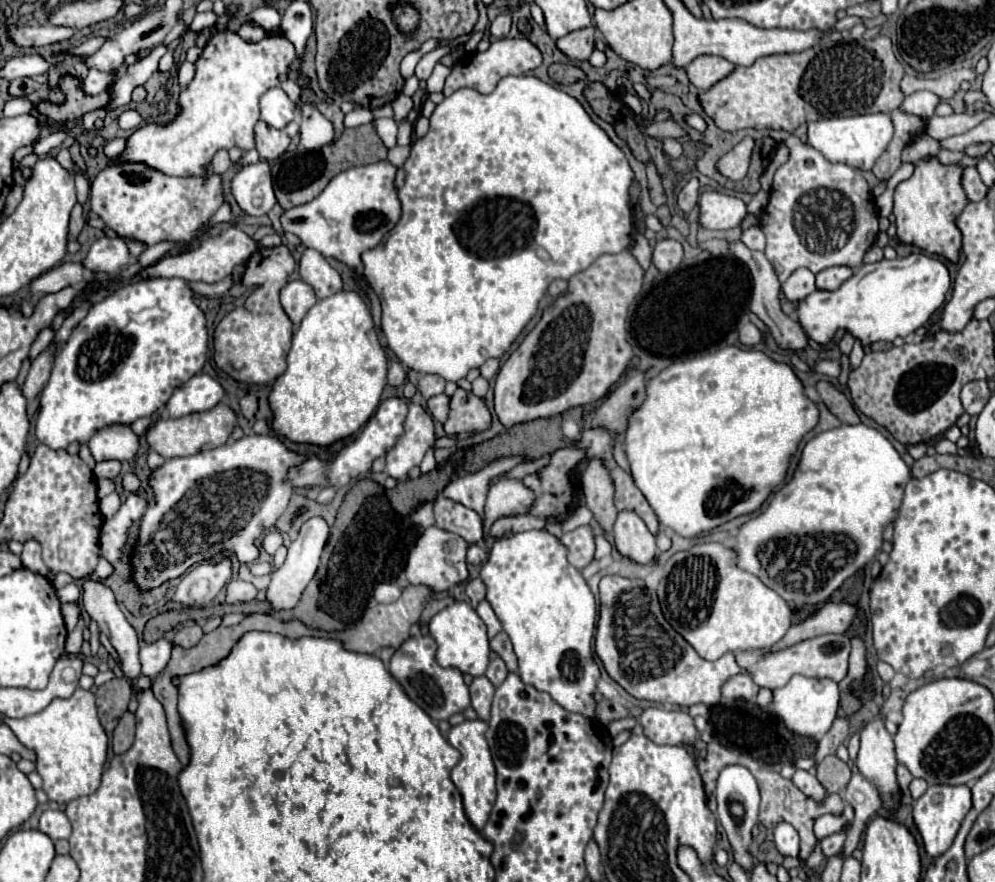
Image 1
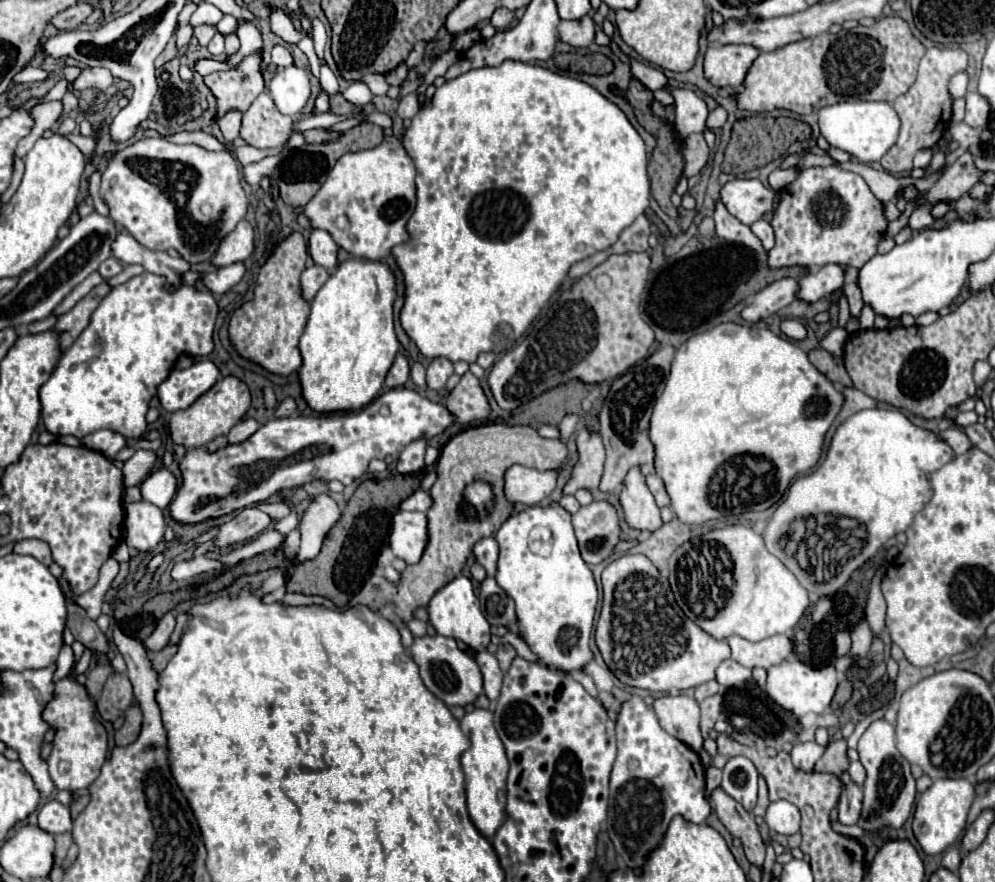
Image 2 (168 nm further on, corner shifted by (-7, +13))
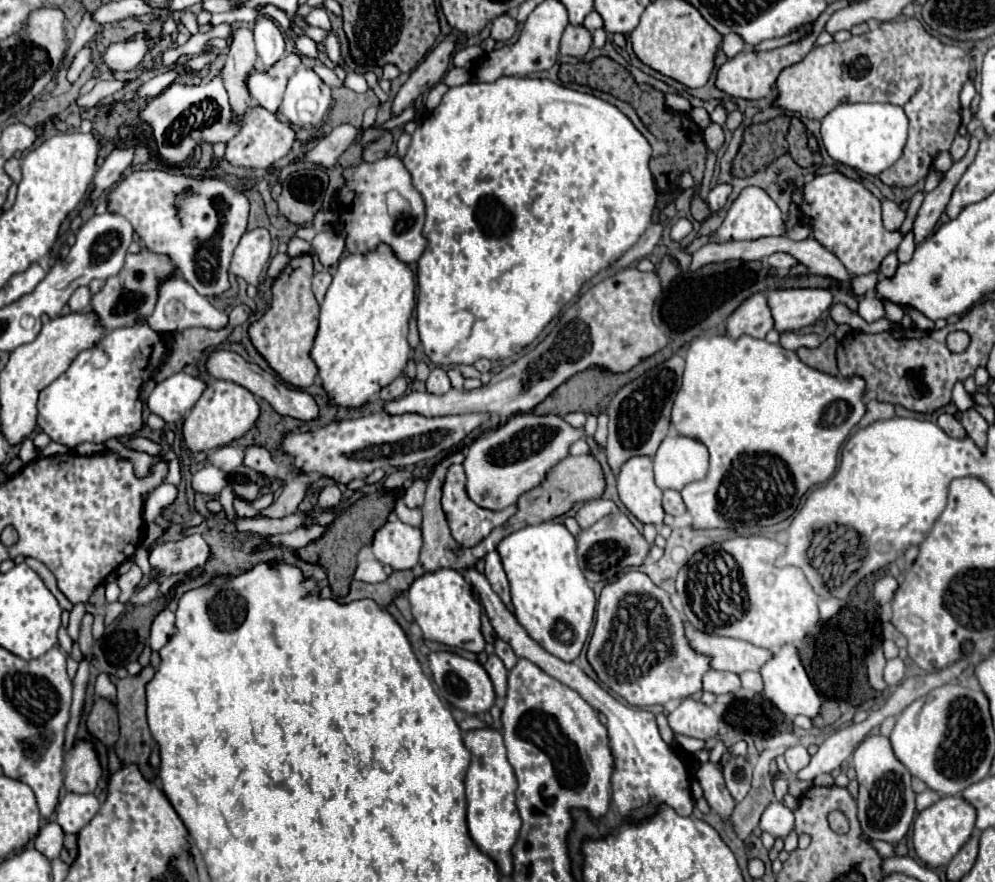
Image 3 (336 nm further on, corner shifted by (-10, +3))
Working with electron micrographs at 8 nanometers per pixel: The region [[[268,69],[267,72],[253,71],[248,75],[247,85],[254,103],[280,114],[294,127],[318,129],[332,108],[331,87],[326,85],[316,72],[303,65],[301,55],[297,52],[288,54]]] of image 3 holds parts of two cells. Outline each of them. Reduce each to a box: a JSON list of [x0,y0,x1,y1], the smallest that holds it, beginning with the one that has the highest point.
[[247,52,303,114],[279,65,332,129]]

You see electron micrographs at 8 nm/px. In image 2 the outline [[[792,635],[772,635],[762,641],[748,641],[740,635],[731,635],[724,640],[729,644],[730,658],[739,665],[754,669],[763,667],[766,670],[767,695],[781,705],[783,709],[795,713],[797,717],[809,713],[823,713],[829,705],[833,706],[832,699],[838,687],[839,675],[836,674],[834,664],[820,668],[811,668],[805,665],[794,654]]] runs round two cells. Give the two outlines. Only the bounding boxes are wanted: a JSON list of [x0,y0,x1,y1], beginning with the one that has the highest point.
[[724,634,795,670],[766,655,839,717]]

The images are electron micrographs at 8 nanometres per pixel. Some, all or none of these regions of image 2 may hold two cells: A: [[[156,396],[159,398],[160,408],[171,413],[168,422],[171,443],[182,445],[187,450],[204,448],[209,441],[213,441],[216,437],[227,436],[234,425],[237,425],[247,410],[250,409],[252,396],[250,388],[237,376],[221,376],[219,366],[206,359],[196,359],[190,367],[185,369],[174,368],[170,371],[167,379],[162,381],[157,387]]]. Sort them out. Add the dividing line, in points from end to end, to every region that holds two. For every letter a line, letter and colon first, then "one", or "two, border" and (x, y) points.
A: two, border (221, 376), (190, 405), (175, 410), (171, 414)

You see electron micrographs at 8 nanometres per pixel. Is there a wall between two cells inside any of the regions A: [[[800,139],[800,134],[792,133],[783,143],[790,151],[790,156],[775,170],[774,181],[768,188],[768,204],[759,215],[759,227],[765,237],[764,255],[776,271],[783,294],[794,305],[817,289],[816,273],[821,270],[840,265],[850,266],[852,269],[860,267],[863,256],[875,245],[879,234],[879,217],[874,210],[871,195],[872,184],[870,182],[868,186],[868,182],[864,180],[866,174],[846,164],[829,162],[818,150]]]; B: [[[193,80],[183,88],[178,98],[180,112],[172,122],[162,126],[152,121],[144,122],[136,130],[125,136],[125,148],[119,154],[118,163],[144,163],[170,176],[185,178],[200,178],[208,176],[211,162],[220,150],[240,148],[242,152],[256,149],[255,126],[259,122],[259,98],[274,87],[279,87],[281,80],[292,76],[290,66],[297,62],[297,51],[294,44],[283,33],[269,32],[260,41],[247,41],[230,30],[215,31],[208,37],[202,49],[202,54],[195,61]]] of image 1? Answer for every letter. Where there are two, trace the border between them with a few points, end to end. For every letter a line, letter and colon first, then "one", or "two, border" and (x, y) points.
A: two, border (815, 273), (808, 267), (800, 266), (781, 283)
B: one

